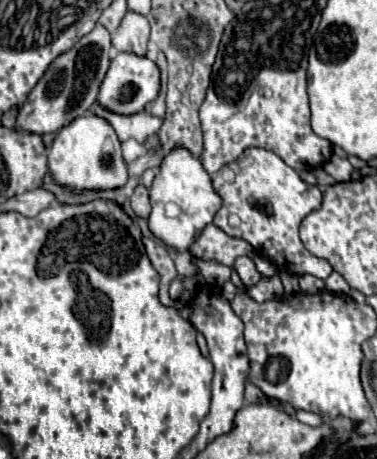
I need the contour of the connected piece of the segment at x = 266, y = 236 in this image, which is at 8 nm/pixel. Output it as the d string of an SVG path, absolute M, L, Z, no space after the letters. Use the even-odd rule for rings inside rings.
M246 148L238 160L226 164L216 176L212 176L212 186L222 198L222 208L212 220L214 226L222 228L230 236L248 240L256 252L270 258L278 270L286 270L298 276L312 274L322 280L330 276L332 266L304 250L298 238L298 226L302 218L312 210L318 210L322 204L322 192L318 186L306 184L282 158L266 148ZM230 214L240 218L238 226L228 224Z

